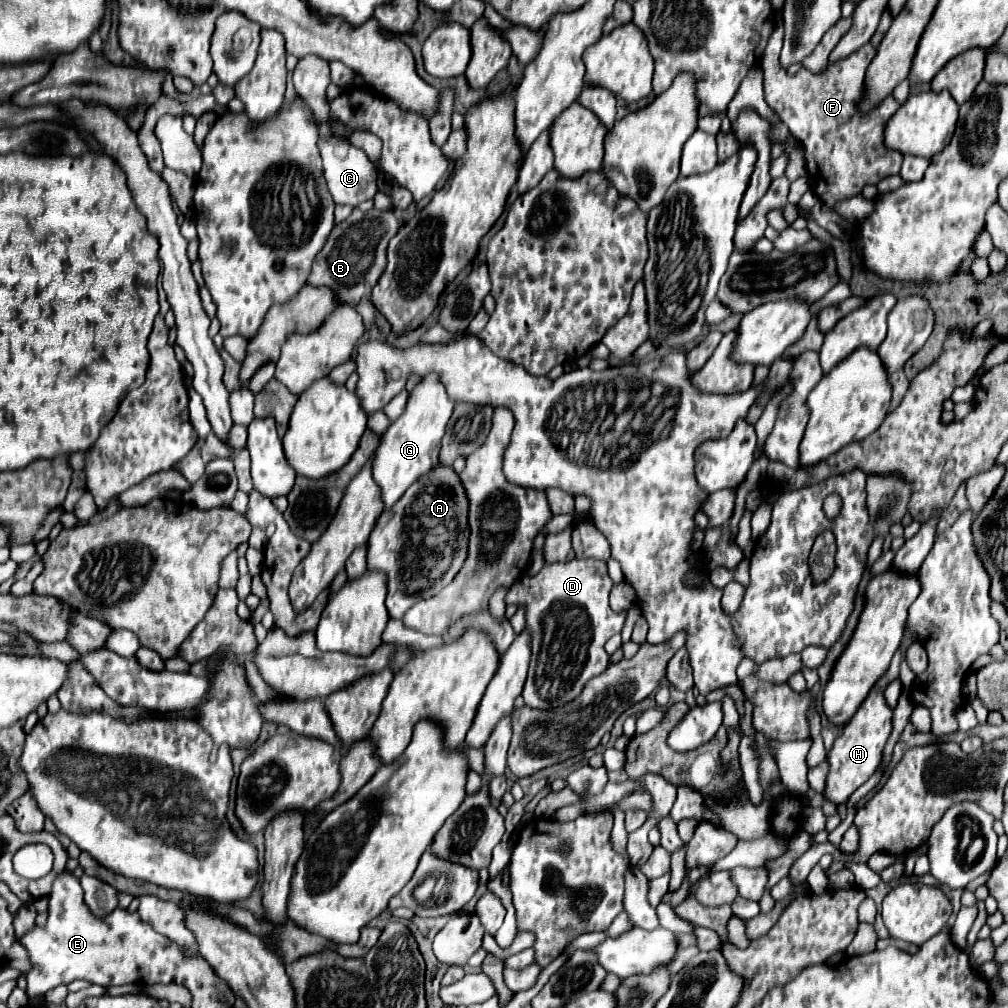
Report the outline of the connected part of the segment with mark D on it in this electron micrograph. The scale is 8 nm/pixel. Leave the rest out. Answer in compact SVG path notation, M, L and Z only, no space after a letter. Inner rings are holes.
M572 559L564 563L544 565L544 569L534 577L520 577L506 597L506 603L524 605L526 607L526 627L532 631L532 659L528 669L528 679L522 691L524 705L530 709L556 709L570 701L574 701L586 681L604 673L608 667L608 657L604 651L604 643L622 631L624 615L614 613L608 605L608 595L612 589L612 581L606 571L606 561L598 559Z

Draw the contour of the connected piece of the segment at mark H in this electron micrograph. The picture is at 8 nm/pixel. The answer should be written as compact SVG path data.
M874 689L866 697L866 701L860 705L856 715L844 725L840 737L836 737L832 749L826 753L830 771L826 777L824 797L830 803L834 803L834 805L846 803L848 797L874 775L876 767L880 765L882 749L890 737L890 731L892 731L892 709L886 705L884 695Z

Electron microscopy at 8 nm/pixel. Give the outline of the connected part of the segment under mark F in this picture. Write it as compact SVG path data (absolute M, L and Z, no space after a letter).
M776 17L774 31L768 39L768 45L764 49L762 63L760 63L762 69L764 69L764 99L766 99L768 107L778 113L778 117L788 125L790 133L804 147L808 179L810 179L810 187L812 187L814 195L820 197L820 201L828 209L834 209L836 203L840 203L848 197L860 195L866 185L876 185L884 177L898 175L900 165L902 165L902 155L898 151L886 149L886 145L882 141L882 133L884 133L884 127L886 127L886 121L890 119L890 115L880 113L878 105L870 111L860 111L858 109L858 103L860 103L862 95L856 93L856 85L864 85L864 73L866 73L866 67L870 65L870 61L876 57L876 47L870 45L870 43L862 45L852 55L832 63L826 69L828 73L822 75L822 77L814 77L814 73L810 73L806 69L802 69L798 75L790 77L778 63L780 49L782 49L782 19Z

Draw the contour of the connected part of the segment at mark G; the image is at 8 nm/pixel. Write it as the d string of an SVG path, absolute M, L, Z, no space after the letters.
M436 373L422 377L420 383L410 391L404 413L390 423L386 433L382 435L380 447L374 453L374 479L382 489L384 509L390 509L402 493L422 475L426 475L438 463L440 441L446 431L446 423L454 411L454 401L448 397L446 387L438 381Z

